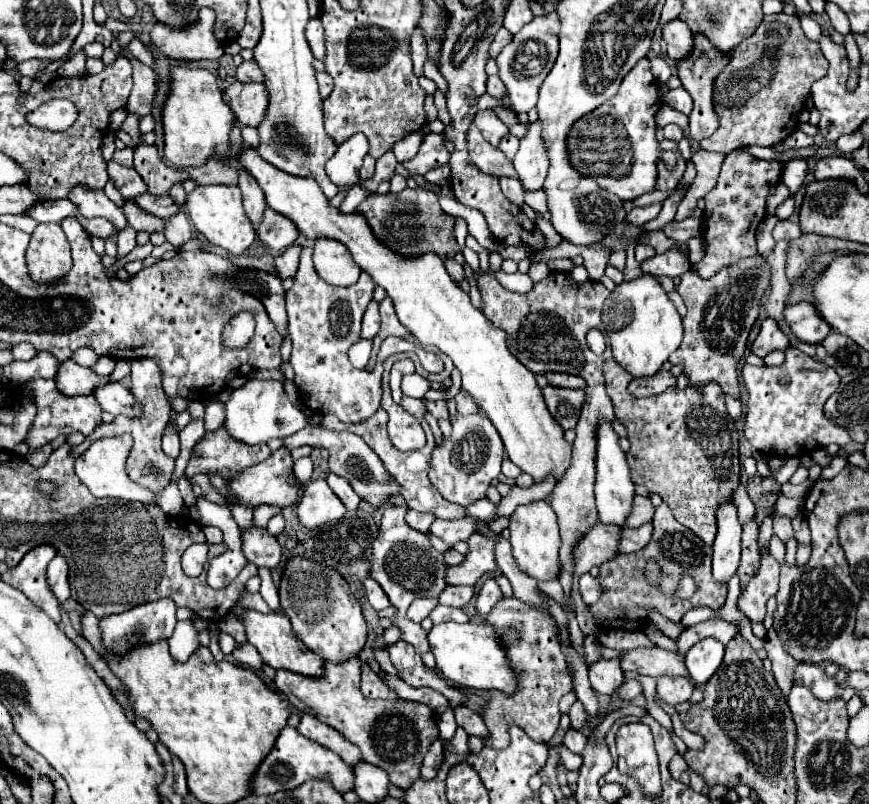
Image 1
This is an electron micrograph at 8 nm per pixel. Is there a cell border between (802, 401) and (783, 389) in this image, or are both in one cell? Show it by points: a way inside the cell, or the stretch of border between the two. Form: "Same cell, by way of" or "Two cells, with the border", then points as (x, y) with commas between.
Same cell, by way of (791, 400)

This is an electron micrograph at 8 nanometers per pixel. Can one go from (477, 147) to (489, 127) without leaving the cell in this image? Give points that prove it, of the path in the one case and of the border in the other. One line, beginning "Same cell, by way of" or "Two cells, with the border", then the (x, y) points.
Two cells, with the border (471, 126), (476, 126), (479, 129), (479, 132), (482, 134), (482, 137), (484, 137), (484, 139), (488, 141), (488, 143), (491, 146), (497, 148)

